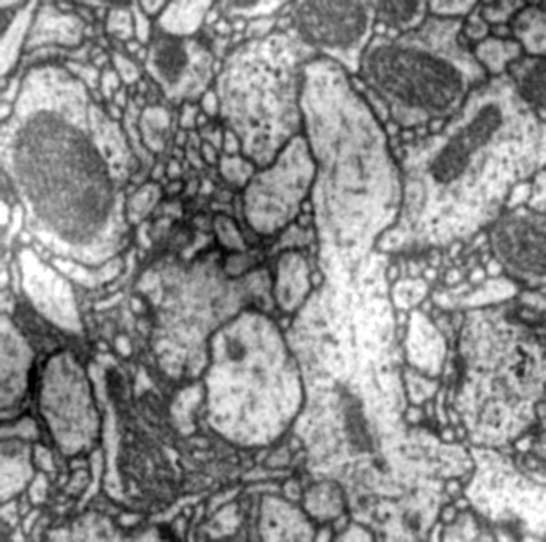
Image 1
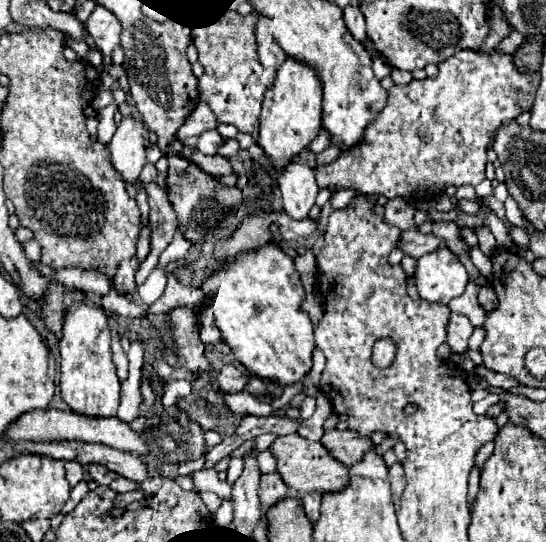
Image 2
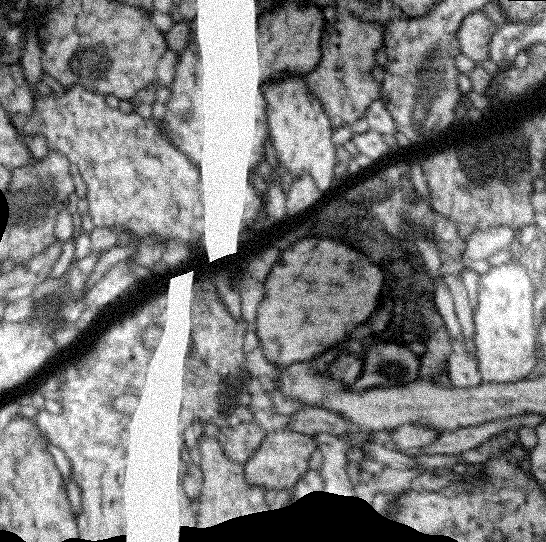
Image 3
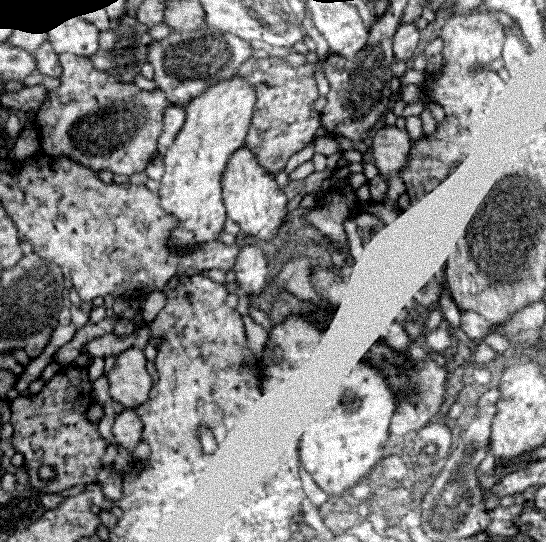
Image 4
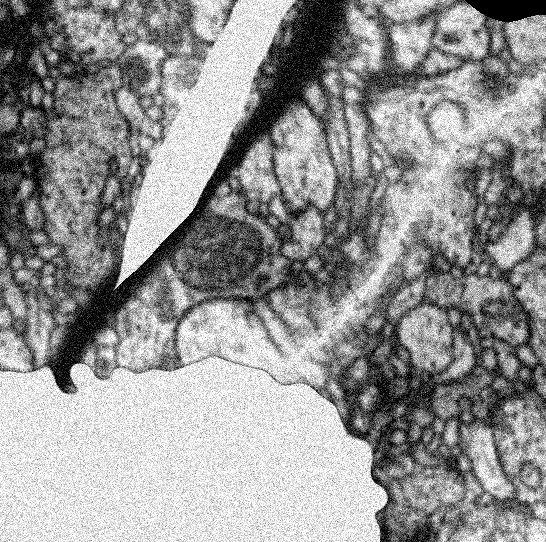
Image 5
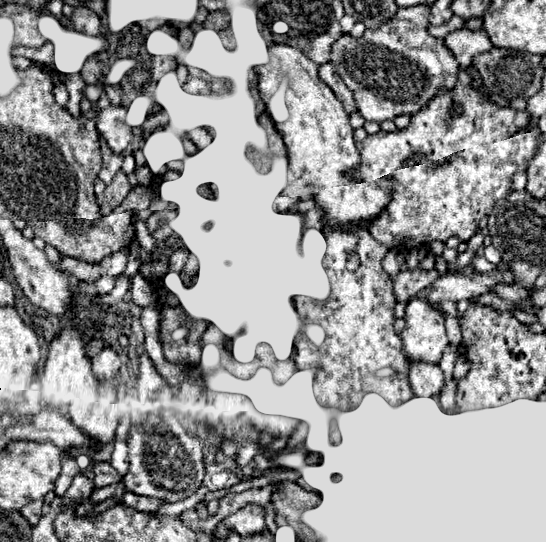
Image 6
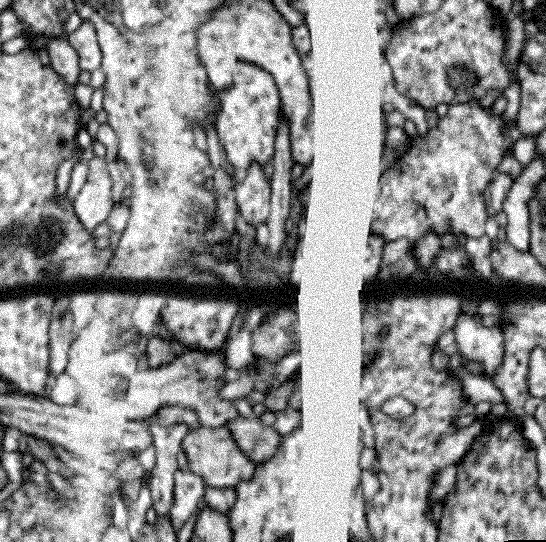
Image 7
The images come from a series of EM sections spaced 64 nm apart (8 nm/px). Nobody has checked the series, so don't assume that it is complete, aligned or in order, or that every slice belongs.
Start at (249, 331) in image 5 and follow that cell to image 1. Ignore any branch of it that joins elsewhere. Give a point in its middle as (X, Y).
(254, 387)

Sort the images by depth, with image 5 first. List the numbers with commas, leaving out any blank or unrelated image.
5, 7, 3, 2, 4, 6, 1

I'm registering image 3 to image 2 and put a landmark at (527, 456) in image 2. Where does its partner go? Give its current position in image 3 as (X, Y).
(14, 458)

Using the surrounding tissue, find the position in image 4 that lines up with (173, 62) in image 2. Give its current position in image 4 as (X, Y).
(341, 91)

